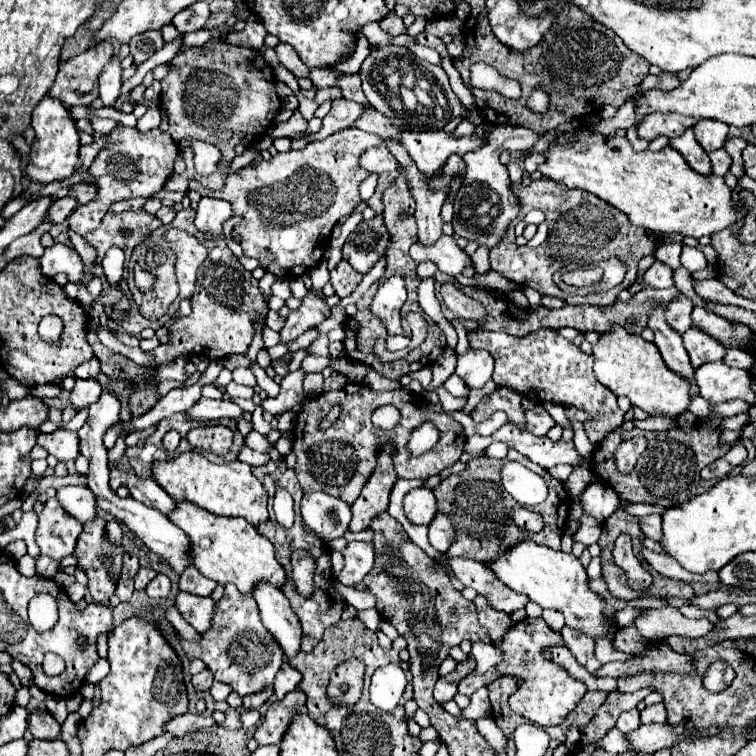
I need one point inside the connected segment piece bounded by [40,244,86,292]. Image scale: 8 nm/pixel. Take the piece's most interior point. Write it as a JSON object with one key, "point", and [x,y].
{"point":[59,258]}

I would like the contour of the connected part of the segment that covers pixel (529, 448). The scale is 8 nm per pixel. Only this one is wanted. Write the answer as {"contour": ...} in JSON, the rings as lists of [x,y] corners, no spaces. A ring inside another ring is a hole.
{"contour":[[[512,422],[500,426],[496,432],[490,434],[490,438],[496,442],[504,442],[508,448],[514,448],[516,452],[528,456],[534,464],[540,464],[542,468],[552,468],[556,464],[582,464],[590,468],[590,458],[578,456],[572,442],[552,442],[550,438],[536,438],[534,434],[520,430]]]}

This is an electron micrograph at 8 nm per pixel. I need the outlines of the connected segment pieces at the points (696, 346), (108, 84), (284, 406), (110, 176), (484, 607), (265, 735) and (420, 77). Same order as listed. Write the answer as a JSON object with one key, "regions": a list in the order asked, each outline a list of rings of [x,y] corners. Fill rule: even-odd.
{"regions":[[[[694,326],[682,336],[682,340],[684,340],[684,346],[690,354],[694,368],[698,368],[706,362],[718,362],[724,358],[726,348],[720,342],[716,342],[712,336],[704,334],[702,330],[696,330]]],[[[120,46],[120,54],[116,58],[112,58],[108,62],[108,66],[104,68],[104,72],[100,74],[100,98],[106,106],[112,106],[118,100],[120,94],[120,86],[122,86],[122,68],[120,62],[122,58],[126,58],[128,46]]],[[[302,368],[284,376],[282,378],[282,390],[276,396],[276,400],[272,400],[272,398],[264,400],[262,408],[268,410],[270,414],[282,414],[282,412],[290,410],[296,402],[302,402],[304,400],[304,390],[302,390],[304,376],[306,376],[306,372]]],[[[116,126],[108,134],[106,146],[96,154],[92,166],[88,168],[92,184],[96,186],[96,198],[88,204],[82,204],[72,210],[68,216],[68,228],[76,234],[84,236],[92,230],[96,230],[102,222],[102,216],[108,212],[112,202],[128,200],[136,196],[152,196],[158,190],[164,188],[166,180],[172,176],[174,160],[178,158],[178,146],[176,142],[162,130],[154,128],[148,132],[140,132],[136,128]]],[[[476,596],[474,598],[474,604],[476,604],[476,610],[478,610],[478,620],[480,624],[490,632],[490,638],[492,642],[500,642],[500,638],[504,636],[504,632],[508,632],[508,626],[512,626],[512,620],[508,614],[504,612],[498,612],[494,610],[488,600],[484,596]]],[[[295,689],[280,702],[272,702],[264,720],[258,724],[256,732],[252,734],[258,746],[266,744],[280,744],[280,734],[284,734],[284,726],[288,724],[288,718],[292,718],[292,706],[305,704],[306,694]]],[[[378,22],[364,26],[362,34],[368,42],[378,44],[378,50],[372,50],[360,68],[362,90],[368,102],[374,104],[396,128],[400,130],[442,130],[450,120],[462,116],[466,110],[458,96],[454,96],[448,74],[440,66],[422,64],[412,52],[402,46],[392,46],[390,36],[382,32]]]]}

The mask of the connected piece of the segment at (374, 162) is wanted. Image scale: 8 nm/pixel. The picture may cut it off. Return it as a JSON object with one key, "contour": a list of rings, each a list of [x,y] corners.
{"contour":[[[372,146],[360,156],[360,164],[368,172],[394,172],[398,170],[396,160],[388,154],[384,146]]]}

